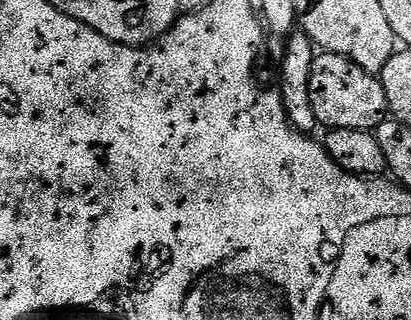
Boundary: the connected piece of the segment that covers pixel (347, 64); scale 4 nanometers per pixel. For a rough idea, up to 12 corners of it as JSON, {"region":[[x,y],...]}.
{"region":[[316,55],[309,102],[324,129],[374,129],[383,81]]}

